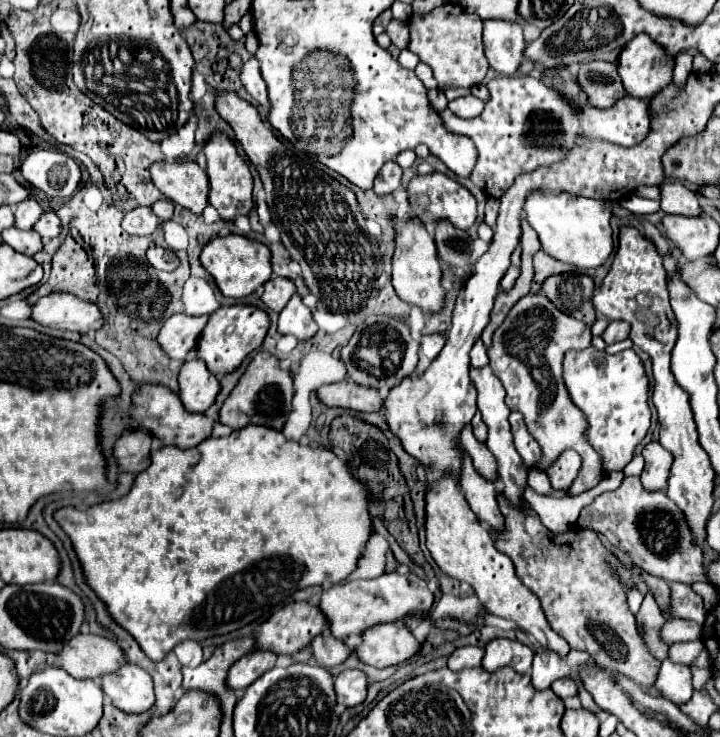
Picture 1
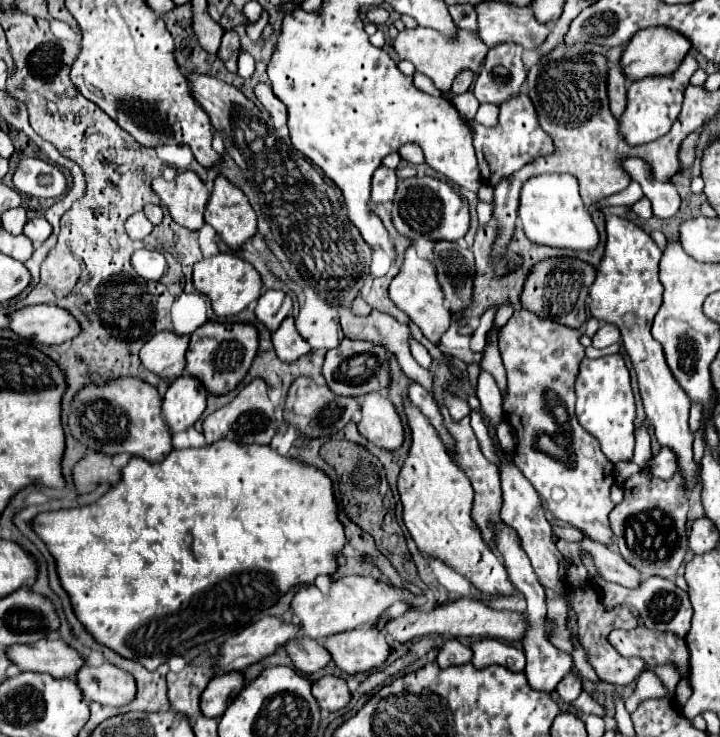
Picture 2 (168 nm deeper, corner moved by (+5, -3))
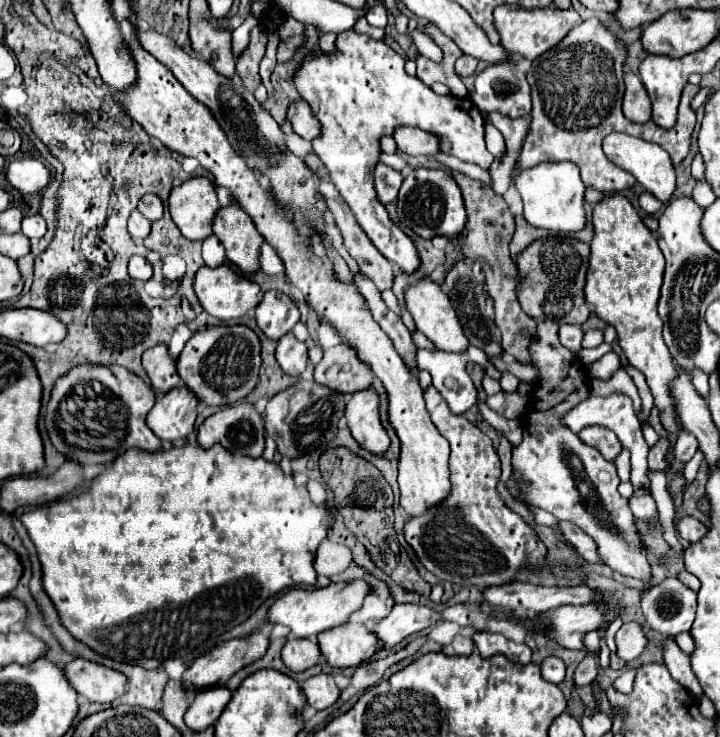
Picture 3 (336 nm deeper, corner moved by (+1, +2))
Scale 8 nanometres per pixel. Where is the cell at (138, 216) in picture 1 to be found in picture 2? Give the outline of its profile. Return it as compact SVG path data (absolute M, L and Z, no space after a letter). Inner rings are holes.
M139 211L139 213L131 215L131 217L125 221L125 229L127 229L127 235L129 235L131 239L139 239L139 241L143 241L143 239L151 233L153 225L145 219L145 213Z

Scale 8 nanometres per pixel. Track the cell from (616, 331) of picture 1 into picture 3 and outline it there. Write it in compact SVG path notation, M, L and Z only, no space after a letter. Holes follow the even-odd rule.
M587 330L583 334L583 342L581 342L581 348L595 348L603 342L603 332L601 330Z

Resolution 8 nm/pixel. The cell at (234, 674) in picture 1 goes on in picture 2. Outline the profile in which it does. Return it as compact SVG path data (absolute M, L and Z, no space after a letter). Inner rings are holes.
M217 673L201 695L203 715L221 717L243 687L243 673Z

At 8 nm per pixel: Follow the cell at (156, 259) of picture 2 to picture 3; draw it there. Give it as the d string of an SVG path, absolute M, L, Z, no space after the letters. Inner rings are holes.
M133 256L133 258L129 260L127 272L129 272L129 276L131 276L133 280L143 280L143 282L153 276L153 268L151 268L151 264L149 264L143 256Z

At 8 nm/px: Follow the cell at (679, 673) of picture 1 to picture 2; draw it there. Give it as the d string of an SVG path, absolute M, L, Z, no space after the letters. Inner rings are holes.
M645 669L639 675L633 693L625 699L625 709L627 711L635 711L647 699L665 699L665 697L671 697L671 695L669 695L667 687L663 685L663 681L653 671Z

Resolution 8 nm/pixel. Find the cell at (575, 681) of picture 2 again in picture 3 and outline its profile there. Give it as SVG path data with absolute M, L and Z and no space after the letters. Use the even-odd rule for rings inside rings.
M589 652L581 664L577 666L575 670L575 684L577 686L583 686L583 684L591 684L595 678L597 678L597 666L599 666L599 658L597 658L597 652Z

